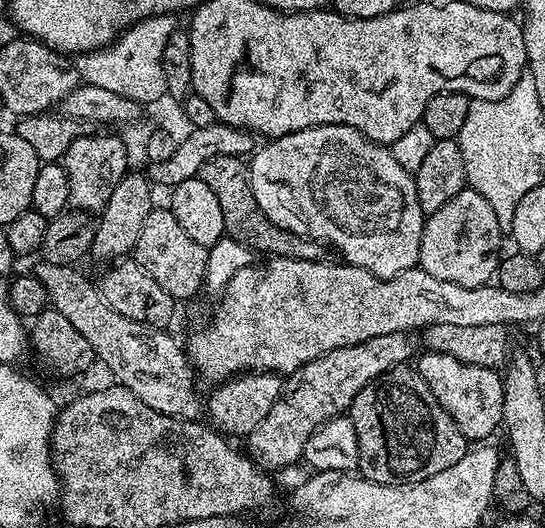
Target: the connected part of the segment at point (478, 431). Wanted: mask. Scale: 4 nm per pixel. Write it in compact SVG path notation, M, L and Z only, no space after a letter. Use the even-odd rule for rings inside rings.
M431 349L425 350L425 355L421 354L415 360L414 370L430 385L430 393L446 409L446 413L458 425L458 429L463 433L465 439L469 441L488 441L495 431L501 430L504 418L502 417L502 401L504 400L504 380L501 372L495 367L483 367L482 365L470 365L466 361L458 361L458 357L450 357L450 353L438 353Z

